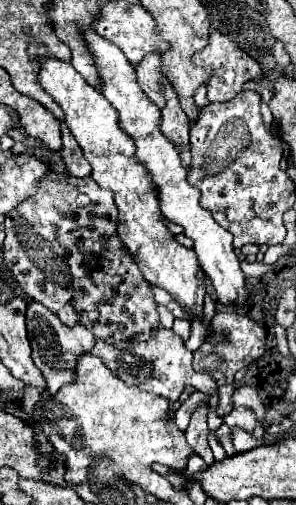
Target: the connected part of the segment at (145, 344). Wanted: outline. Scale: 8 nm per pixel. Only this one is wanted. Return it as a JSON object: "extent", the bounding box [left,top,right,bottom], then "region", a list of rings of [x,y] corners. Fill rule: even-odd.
{"extent":[92,325,223,430],"region":[[[158,325],[156,333],[148,341],[132,341],[130,339],[130,341],[118,341],[118,345],[112,345],[112,343],[108,343],[104,339],[98,339],[92,353],[96,357],[102,357],[104,365],[108,369],[112,369],[112,373],[116,373],[124,383],[136,385],[142,391],[156,393],[156,395],[166,397],[170,401],[178,399],[186,385],[192,385],[198,391],[212,393],[212,401],[209,403],[207,416],[208,428],[217,430],[223,423],[222,418],[218,417],[216,413],[218,395],[216,395],[214,379],[210,375],[196,375],[196,371],[192,369],[192,351],[186,349],[184,341],[172,329],[166,329],[166,327]]]}

